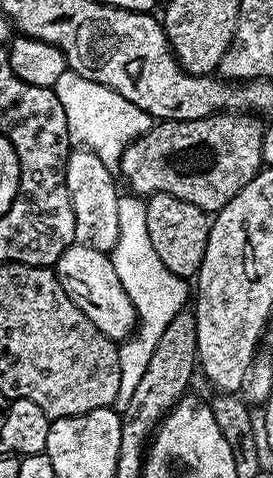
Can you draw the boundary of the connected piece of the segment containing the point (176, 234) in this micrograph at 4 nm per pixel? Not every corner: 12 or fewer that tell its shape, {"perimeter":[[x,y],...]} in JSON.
{"perimeter":[[161,191],[146,229],[162,265],[191,280],[206,253],[209,212]]}

